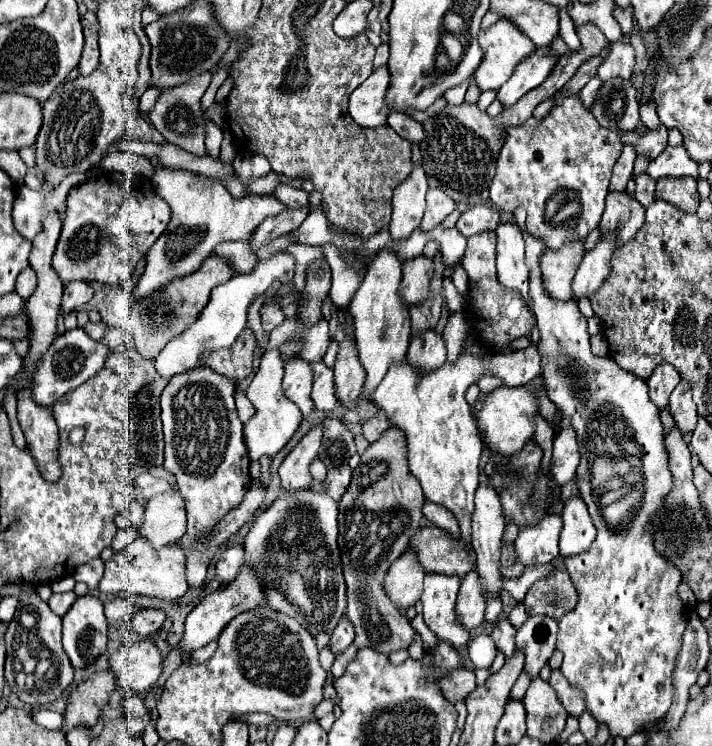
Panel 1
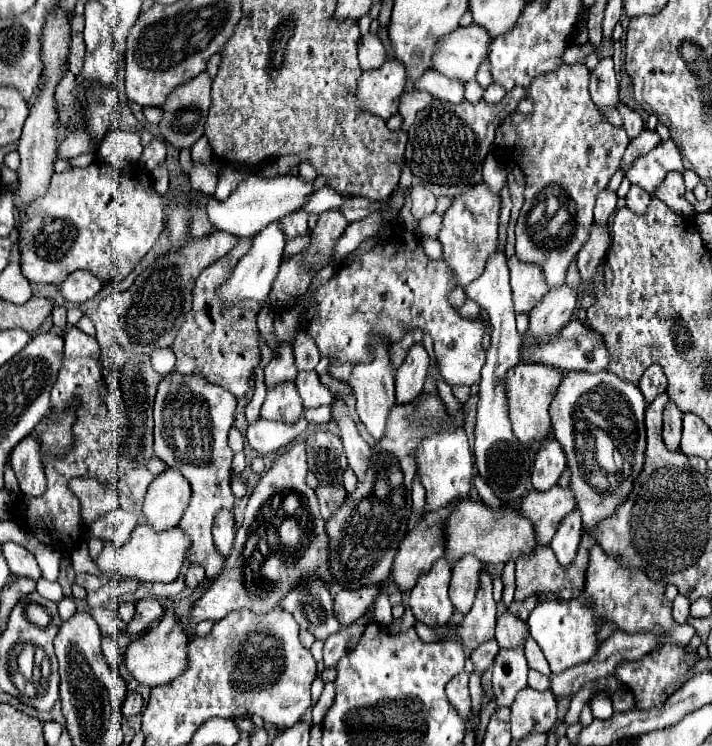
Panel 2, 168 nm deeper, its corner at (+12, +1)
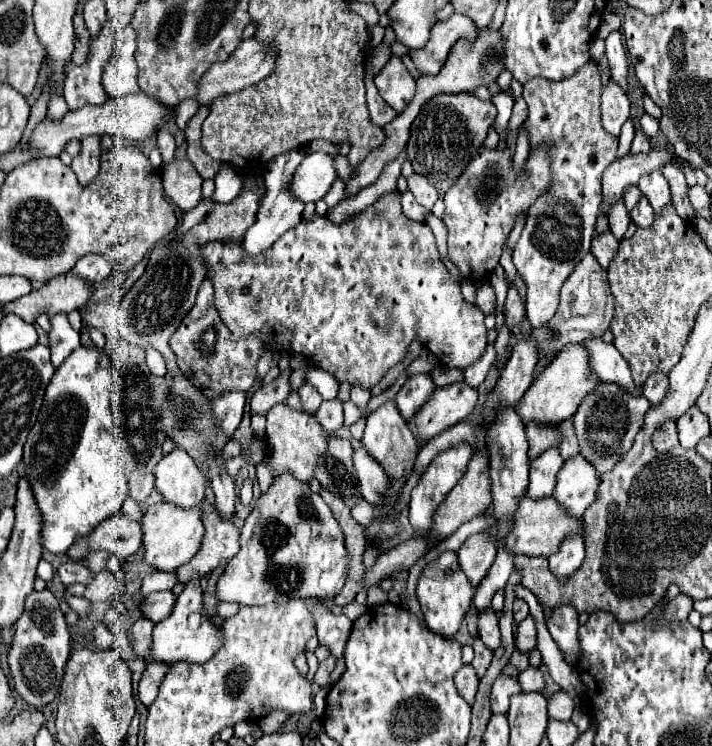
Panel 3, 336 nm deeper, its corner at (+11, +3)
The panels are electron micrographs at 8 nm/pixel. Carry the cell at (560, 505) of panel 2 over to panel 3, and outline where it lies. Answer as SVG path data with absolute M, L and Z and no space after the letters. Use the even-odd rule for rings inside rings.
M577 454L565 460L561 472L557 472L557 488L553 496L573 516L583 516L583 512L595 500L599 482L601 478L595 466L589 460L585 460L583 454Z

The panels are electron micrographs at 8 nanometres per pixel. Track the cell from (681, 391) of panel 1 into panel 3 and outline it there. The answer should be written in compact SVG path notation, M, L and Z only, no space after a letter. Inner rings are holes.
M667 420L665 424L661 424L655 434L653 434L653 448L657 452L667 452L671 450L673 446L677 446L679 440L677 440L677 426L673 420Z

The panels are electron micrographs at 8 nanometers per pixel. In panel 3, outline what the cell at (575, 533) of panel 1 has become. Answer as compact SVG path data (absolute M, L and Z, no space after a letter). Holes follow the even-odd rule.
M573 536L573 538L567 538L559 552L555 552L553 556L549 556L549 570L559 576L559 578L565 578L565 576L571 576L583 562L585 558L585 550L583 550L583 538L581 536Z

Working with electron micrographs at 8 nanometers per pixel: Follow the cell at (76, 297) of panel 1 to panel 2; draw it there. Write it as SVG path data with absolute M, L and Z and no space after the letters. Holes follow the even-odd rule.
M76 272L76 274L70 274L62 284L60 284L60 290L66 298L66 302L86 302L90 300L98 290L102 288L100 280L96 280L92 274L88 272Z

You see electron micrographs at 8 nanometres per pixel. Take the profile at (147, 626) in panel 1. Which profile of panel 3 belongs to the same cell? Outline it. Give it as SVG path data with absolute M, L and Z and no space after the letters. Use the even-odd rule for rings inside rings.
M171 590L167 592L155 592L143 602L143 616L149 618L151 622L161 622L173 612L175 606L175 596Z

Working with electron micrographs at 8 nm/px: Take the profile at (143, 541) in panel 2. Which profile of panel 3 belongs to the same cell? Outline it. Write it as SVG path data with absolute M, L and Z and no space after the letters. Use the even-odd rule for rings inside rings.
M159 502L149 506L143 516L143 548L145 548L145 562L155 566L161 572L173 572L181 564L185 564L193 554L199 552L205 526L203 526L203 512L199 506L181 508L171 502Z

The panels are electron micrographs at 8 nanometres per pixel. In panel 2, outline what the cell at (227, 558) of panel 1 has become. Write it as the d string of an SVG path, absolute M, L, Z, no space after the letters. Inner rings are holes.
M224 510L216 516L216 522L214 522L214 528L212 528L212 536L214 536L214 546L216 546L216 552L226 558L232 550L232 544L234 544L234 516L232 512Z

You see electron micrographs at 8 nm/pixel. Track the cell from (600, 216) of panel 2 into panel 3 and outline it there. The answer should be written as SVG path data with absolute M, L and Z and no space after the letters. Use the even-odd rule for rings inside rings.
M611 232L601 234L599 238L595 238L595 240L593 240L593 246L591 246L593 256L597 258L597 262L599 262L603 268L607 268L609 262L617 256L617 250L619 250L619 242L613 238Z

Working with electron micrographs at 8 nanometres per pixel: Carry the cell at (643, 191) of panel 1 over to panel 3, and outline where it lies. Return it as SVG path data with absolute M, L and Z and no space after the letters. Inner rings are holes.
M643 196L641 200L639 200L639 204L631 210L631 218L633 218L633 222L639 226L639 228L649 228L651 224L653 224L653 220L655 220L655 214L653 214L653 208L651 208L651 204L649 204L649 200Z

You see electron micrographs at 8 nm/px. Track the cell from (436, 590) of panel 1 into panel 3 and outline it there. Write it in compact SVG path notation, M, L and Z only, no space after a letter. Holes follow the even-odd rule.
M443 552L423 568L417 584L417 598L419 598L427 628L445 638L453 638L461 628L463 616L471 608L471 598L473 598L473 586L469 578L461 572L455 552Z

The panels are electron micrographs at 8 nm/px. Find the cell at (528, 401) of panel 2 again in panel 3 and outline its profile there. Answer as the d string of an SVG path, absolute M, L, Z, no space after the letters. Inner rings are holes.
M567 344L561 350L561 354L539 372L539 378L531 384L529 392L525 392L525 396L519 400L515 412L521 416L523 422L537 420L543 424L561 424L565 418L577 412L587 394L599 388L601 380L597 378L597 374L593 376L593 372L589 370L591 368L587 348L583 344Z

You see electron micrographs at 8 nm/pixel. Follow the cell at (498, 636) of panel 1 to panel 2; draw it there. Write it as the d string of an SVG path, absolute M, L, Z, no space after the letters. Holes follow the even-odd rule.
M492 638L492 640L488 640L488 642L482 642L474 652L472 652L472 662L474 662L474 670L478 672L478 674L484 674L490 666L492 666L492 662L494 662L494 658L496 658L496 654L498 654L498 642L496 642L496 638Z

